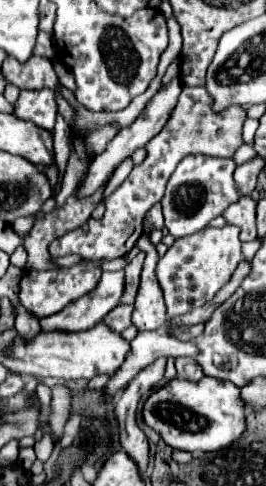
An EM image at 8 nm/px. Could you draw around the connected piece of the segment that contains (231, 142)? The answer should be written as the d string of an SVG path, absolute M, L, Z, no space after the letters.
M184 87L178 99L178 105L170 117L170 121L164 125L164 129L146 145L146 159L142 165L136 165L130 173L130 177L106 199L106 213L102 219L88 219L86 225L82 225L78 231L70 231L70 235L64 235L62 239L56 239L54 243L50 243L50 255L56 257L66 257L66 255L80 255L88 261L112 261L118 257L124 257L138 241L138 237L144 233L142 223L144 223L144 215L150 211L150 207L154 203L158 203L164 195L166 183L170 179L170 175L174 173L174 169L178 167L178 163L188 157L188 155L210 155L210 157L232 157L234 151L244 143L242 141L242 125L246 121L246 109L242 107L230 107L226 111L222 111L220 115L214 115L214 111L210 111L210 99L206 99L206 89L204 87Z

